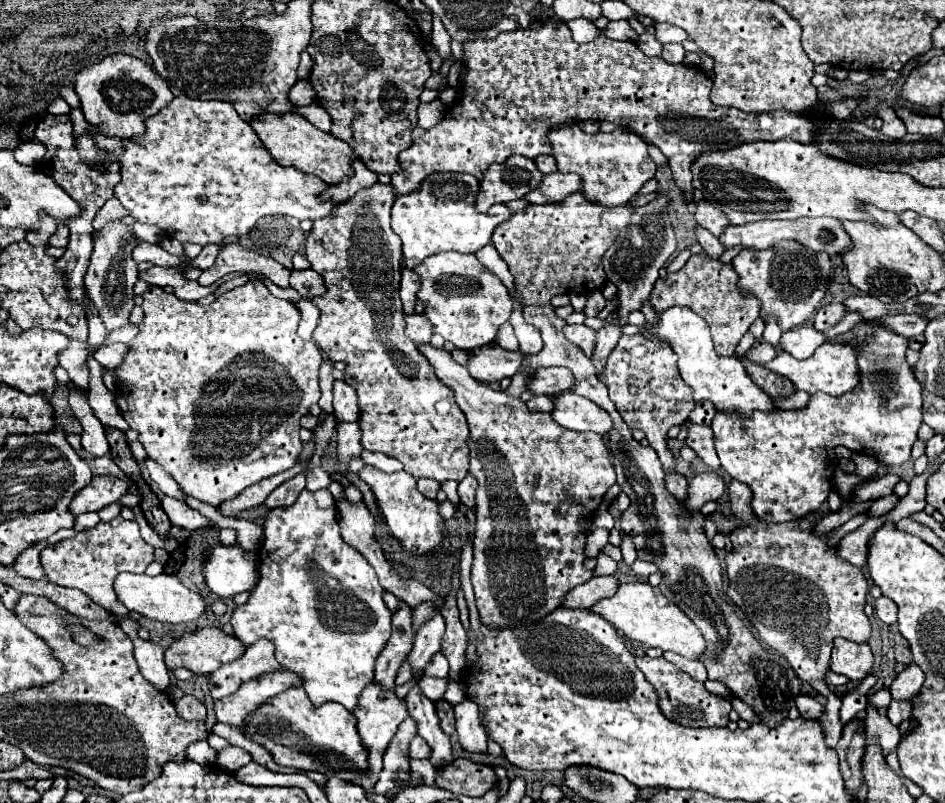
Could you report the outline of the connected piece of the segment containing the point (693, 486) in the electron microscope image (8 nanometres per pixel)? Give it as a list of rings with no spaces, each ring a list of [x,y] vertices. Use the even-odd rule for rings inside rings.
[[[711,470],[705,474],[697,474],[689,484],[689,496],[687,496],[687,504],[683,504],[683,508],[701,510],[701,506],[705,502],[721,498],[725,488],[727,488],[727,482],[719,472]]]

